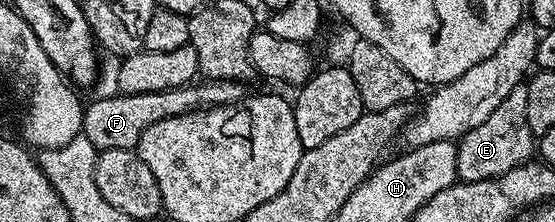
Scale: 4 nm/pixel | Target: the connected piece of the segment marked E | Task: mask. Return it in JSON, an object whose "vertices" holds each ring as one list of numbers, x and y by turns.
{"vertices":[[525,83,516,86,480,126,472,126,468,134,464,134,457,141,458,161,456,170,458,180,468,182,480,182,491,180,500,174,508,174,516,166,525,164,536,152,536,138,528,126,528,90]]}

